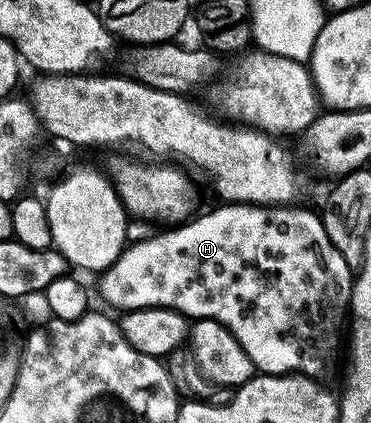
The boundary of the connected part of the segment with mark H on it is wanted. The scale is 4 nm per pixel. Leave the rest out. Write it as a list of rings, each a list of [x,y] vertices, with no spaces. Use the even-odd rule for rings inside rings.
[[[232,202],[218,204],[215,210],[207,214],[199,213],[189,220],[166,228],[163,234],[151,233],[149,238],[141,242],[131,242],[122,251],[119,258],[107,269],[103,270],[98,279],[98,290],[102,298],[110,306],[115,306],[118,312],[139,310],[140,308],[168,308],[180,312],[187,320],[207,318],[216,320],[240,340],[240,348],[248,352],[248,360],[252,360],[258,374],[302,374],[305,378],[326,380],[338,362],[338,353],[344,350],[344,335],[348,330],[348,315],[350,313],[350,293],[354,287],[355,275],[352,268],[336,252],[332,240],[328,240],[328,232],[324,232],[324,224],[317,213],[301,210],[301,205],[287,204],[285,206],[252,206],[249,202]]]

